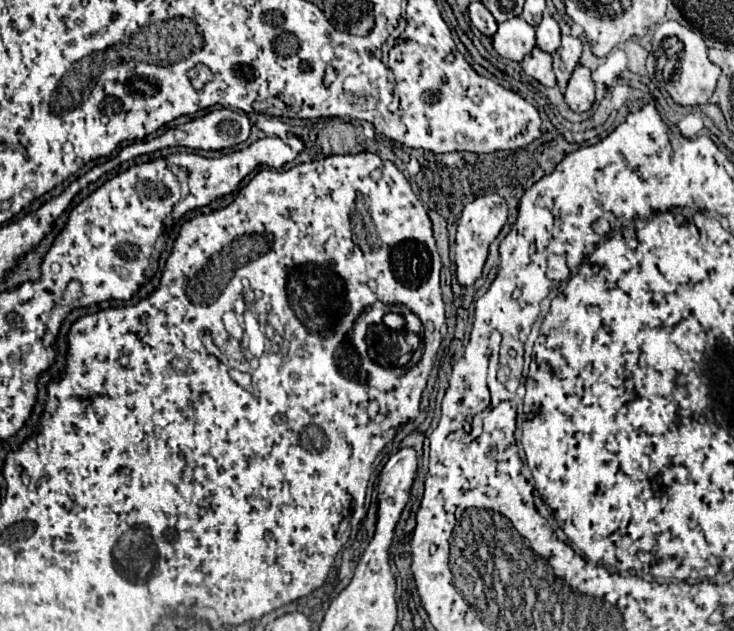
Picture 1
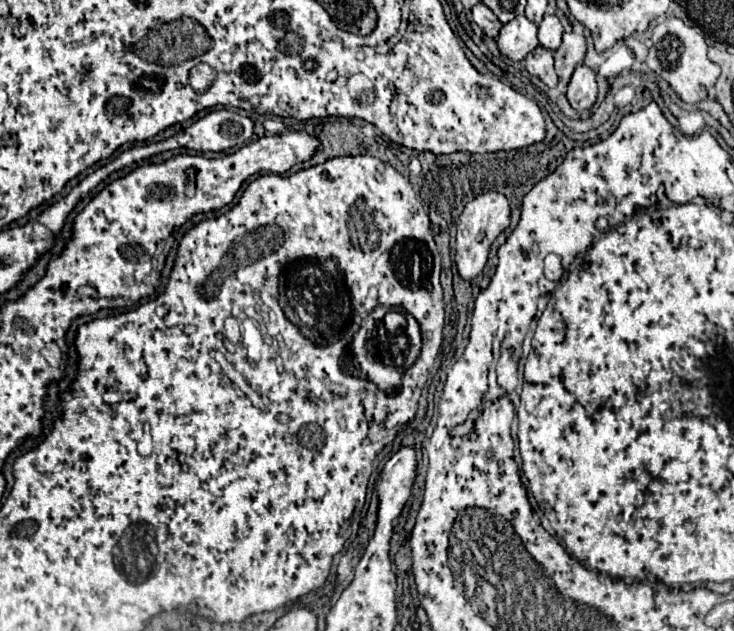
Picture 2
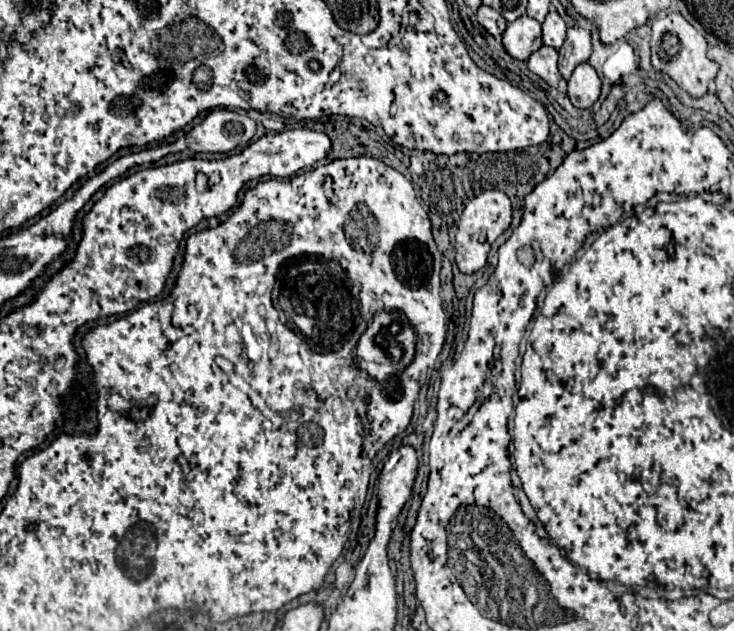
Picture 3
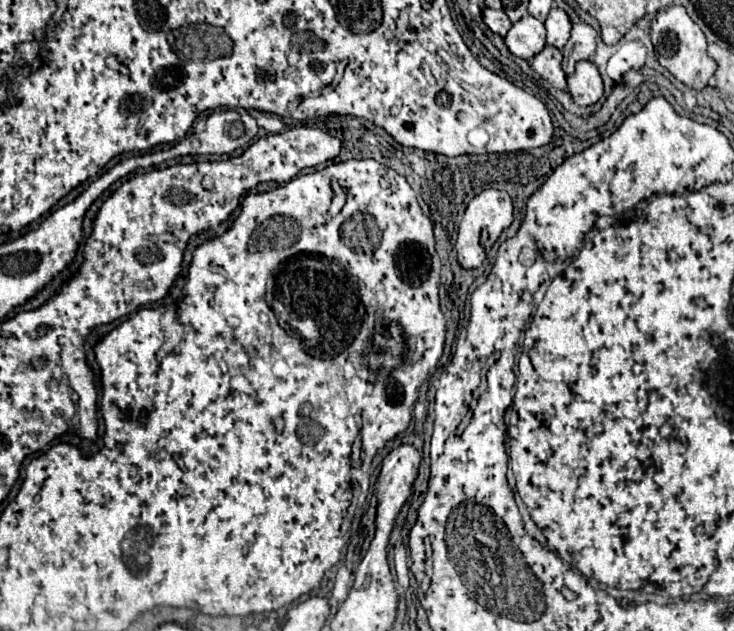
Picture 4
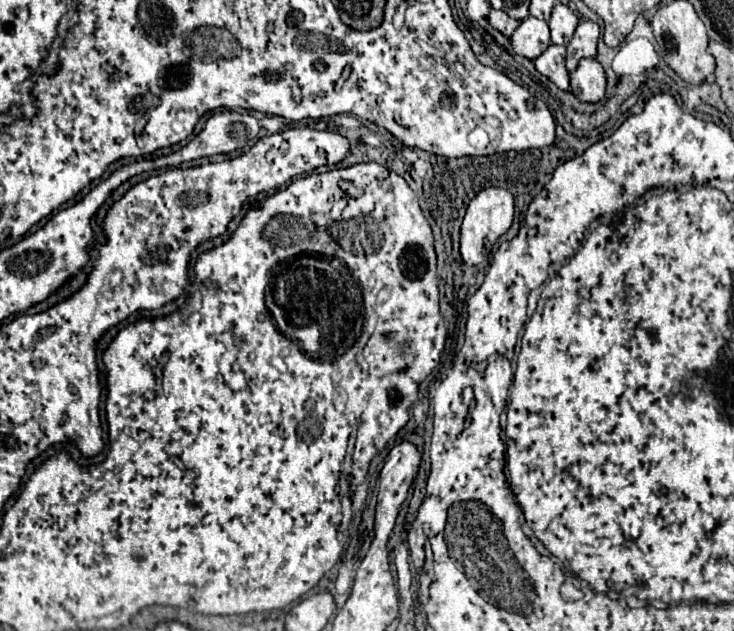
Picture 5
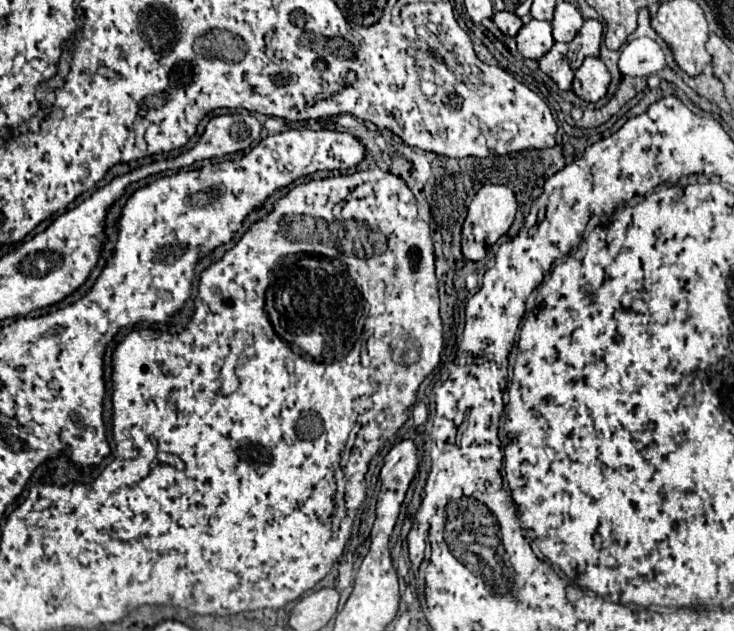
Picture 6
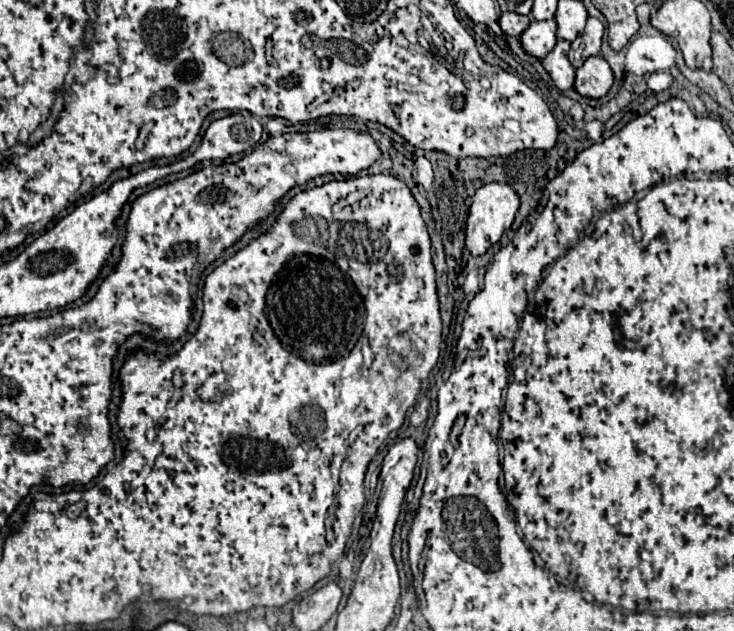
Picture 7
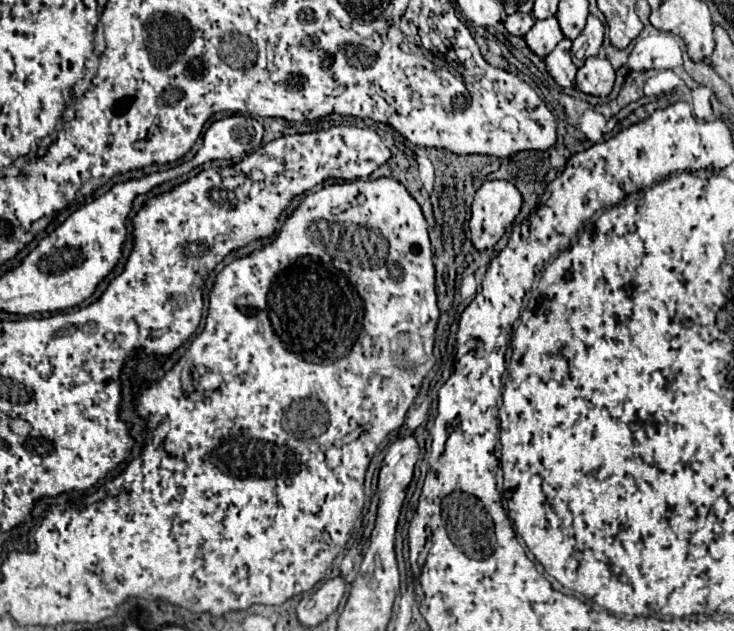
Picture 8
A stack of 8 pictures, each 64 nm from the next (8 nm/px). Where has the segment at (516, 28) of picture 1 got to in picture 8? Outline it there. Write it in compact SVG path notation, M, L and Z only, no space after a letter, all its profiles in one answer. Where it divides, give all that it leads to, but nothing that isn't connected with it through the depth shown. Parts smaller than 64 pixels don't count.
M556 18L536 20L534 26L530 28L530 32L524 36L528 48L534 54L538 54L540 58L546 58L562 38L564 36L562 36L562 30L560 30Z

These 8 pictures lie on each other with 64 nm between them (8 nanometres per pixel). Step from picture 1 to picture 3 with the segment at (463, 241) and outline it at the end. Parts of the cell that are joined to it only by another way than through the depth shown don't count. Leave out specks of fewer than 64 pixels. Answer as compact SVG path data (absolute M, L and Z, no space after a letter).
M488 190L472 198L464 208L464 214L460 216L458 232L456 232L456 264L460 272L474 274L480 268L484 268L492 242L510 226L510 222L512 222L512 206L510 206L510 198L504 192Z

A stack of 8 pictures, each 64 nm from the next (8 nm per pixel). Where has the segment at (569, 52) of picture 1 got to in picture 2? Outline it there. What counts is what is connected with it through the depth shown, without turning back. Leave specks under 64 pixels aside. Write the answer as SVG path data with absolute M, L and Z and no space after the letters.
M568 32L562 36L562 46L554 52L554 60L556 60L556 74L564 84L568 84L574 68L582 64L584 54L586 54L586 40L582 34Z

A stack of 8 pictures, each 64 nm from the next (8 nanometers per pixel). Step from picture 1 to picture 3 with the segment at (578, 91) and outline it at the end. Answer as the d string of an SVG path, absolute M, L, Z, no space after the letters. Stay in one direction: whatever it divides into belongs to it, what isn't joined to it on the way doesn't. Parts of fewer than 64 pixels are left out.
M578 64L568 80L568 98L578 110L590 108L600 96L600 78L590 64Z

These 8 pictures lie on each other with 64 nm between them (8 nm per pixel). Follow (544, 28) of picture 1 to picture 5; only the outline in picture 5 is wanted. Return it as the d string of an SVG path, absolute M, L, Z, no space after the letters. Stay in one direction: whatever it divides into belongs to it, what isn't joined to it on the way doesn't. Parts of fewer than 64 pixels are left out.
M556 4L556 8L552 8L552 18L548 26L550 26L552 44L568 44L578 26L578 18L572 14L568 6Z

